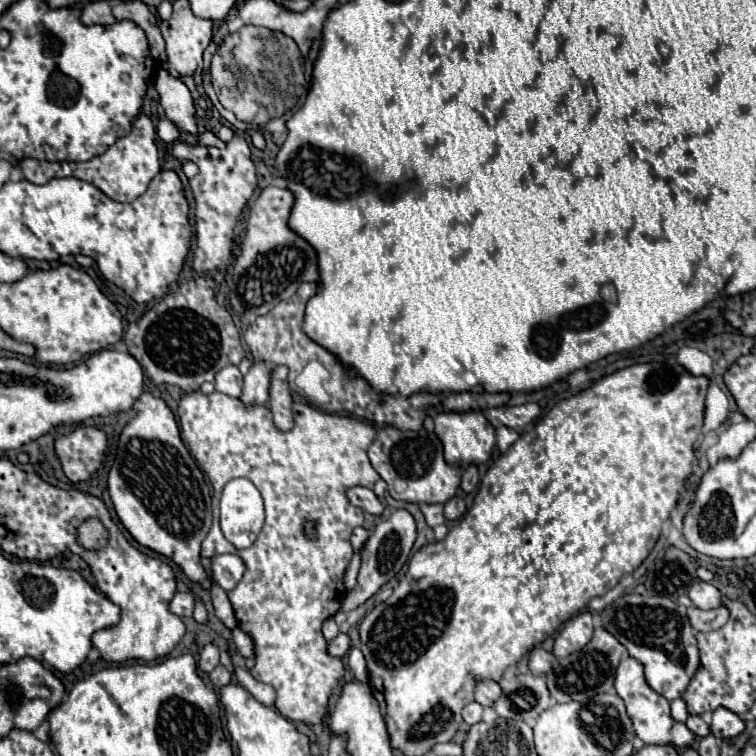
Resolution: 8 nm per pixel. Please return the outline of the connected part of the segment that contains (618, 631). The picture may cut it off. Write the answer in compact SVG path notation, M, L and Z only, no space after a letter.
M625 594L623 598L605 606L599 616L603 620L603 628L627 648L631 658L643 664L645 680L655 692L667 700L675 700L683 694L699 666L695 630L691 628L689 620L685 624L685 606L679 606L665 596Z

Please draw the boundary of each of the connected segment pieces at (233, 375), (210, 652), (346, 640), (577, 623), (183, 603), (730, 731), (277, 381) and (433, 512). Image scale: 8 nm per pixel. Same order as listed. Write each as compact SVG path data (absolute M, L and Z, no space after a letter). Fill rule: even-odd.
M227 366L219 374L215 374L215 390L223 392L227 396L239 398L243 386L243 376L237 366Z
M207 644L199 656L199 670L209 674L215 666L219 666L219 650L213 644Z
M339 634L337 638L333 638L333 640L329 642L329 654L331 654L331 656L343 658L343 656L349 652L349 648L351 648L351 638L349 638L349 634Z
M581 612L575 618L565 622L565 628L559 630L559 634L555 636L555 646L553 646L553 654L559 658L565 658L567 654L579 652L593 634L593 618L591 612Z
M177 592L173 596L173 600L169 602L169 610L177 616L191 616L193 614L193 604L195 604L195 598L191 592Z
M717 708L713 712L713 722L711 722L711 734L719 740L729 740L739 736L745 730L745 722L731 710L727 708Z
M273 366L271 368L271 388L269 388L269 410L273 414L273 422L279 430L293 428L293 414L291 414L291 392L287 386L287 366Z
M421 504L419 508L421 508L421 512L423 512L423 516L425 516L425 520L427 520L427 524L431 528L437 526L437 524L445 524L447 522L443 518L443 504Z

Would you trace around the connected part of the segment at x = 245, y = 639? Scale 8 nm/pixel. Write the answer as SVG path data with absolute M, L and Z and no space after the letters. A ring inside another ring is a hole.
M241 628L232 630L232 639L236 645L237 651L244 658L249 658L254 655L254 642L248 634L245 634L245 632L241 630Z

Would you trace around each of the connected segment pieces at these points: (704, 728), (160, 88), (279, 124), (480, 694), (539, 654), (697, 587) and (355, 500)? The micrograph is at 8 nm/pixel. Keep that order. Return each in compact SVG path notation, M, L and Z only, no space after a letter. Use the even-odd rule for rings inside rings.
M689 716L687 718L687 728L693 732L693 734L697 734L697 736L707 736L709 734L709 726L707 726L707 722L701 718L701 716Z
M159 68L157 78L155 78L155 90L161 96L159 104L163 106L167 118L173 120L181 130L197 134L193 98L185 82L179 76L171 74L169 70Z
M288 112L281 116L281 118L269 120L269 122L267 122L267 126L263 128L263 130L267 130L267 132L271 132L271 134L273 134L273 140L275 140L275 144L279 144L279 146L281 146L281 144L285 142L285 138L287 138L287 126L285 126L285 122L287 122L292 114L292 112Z
M479 680L475 684L475 700L483 706L491 706L501 694L501 688L495 680Z
M535 648L531 652L531 660L529 660L529 668L533 674L543 674L543 672L549 672L551 670L551 660L553 660L553 654L541 650L541 648Z
M709 582L693 584L691 590L689 590L689 598L701 610L719 608L719 604L721 604L721 592L713 584L709 584Z
M355 486L355 488L349 488L347 490L347 496L351 500L351 504L359 506L361 510L373 514L373 516L381 516L383 514L383 504L379 502L379 498L373 494L373 490L369 488L363 488L363 486Z

